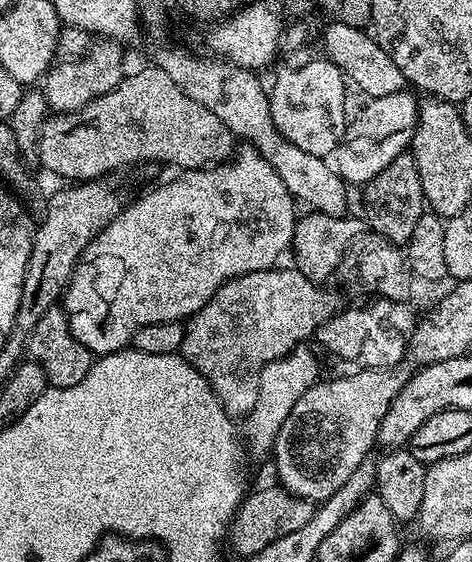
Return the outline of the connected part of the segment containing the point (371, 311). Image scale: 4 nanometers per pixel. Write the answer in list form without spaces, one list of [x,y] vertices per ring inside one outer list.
[[[376,299],[370,305],[361,305],[358,309],[342,308],[336,315],[317,328],[315,341],[318,341],[329,353],[350,361],[357,369],[390,369],[405,359],[407,337],[404,332],[395,329],[389,314],[390,302]]]

